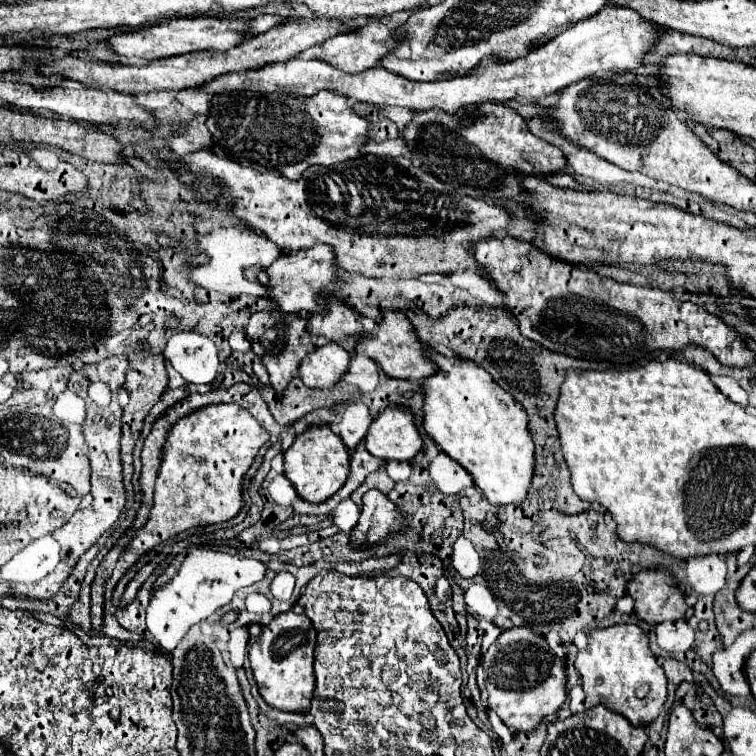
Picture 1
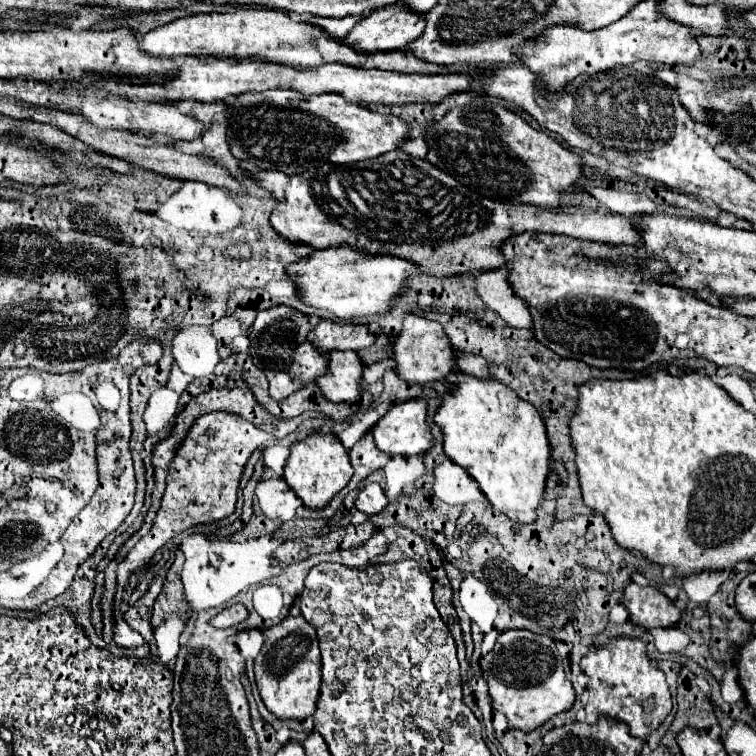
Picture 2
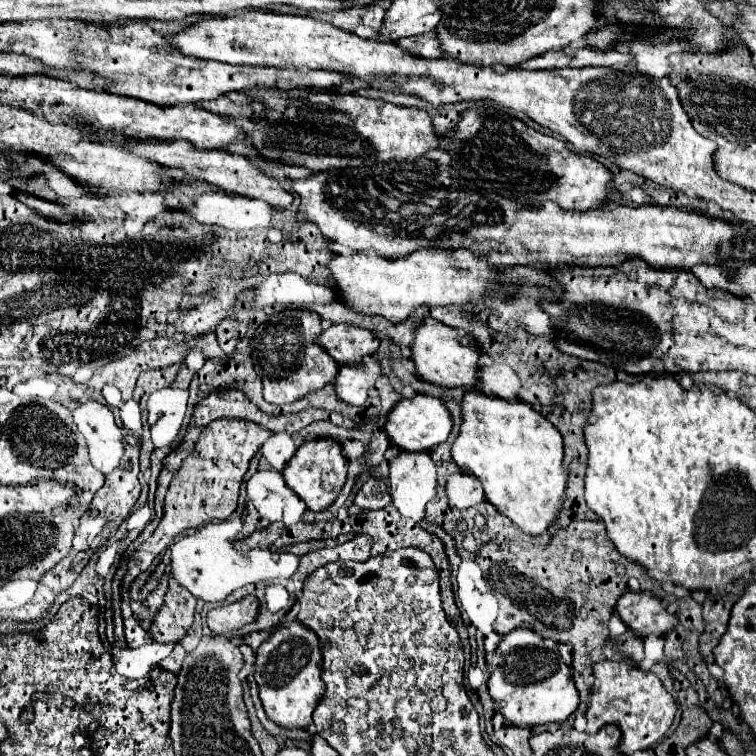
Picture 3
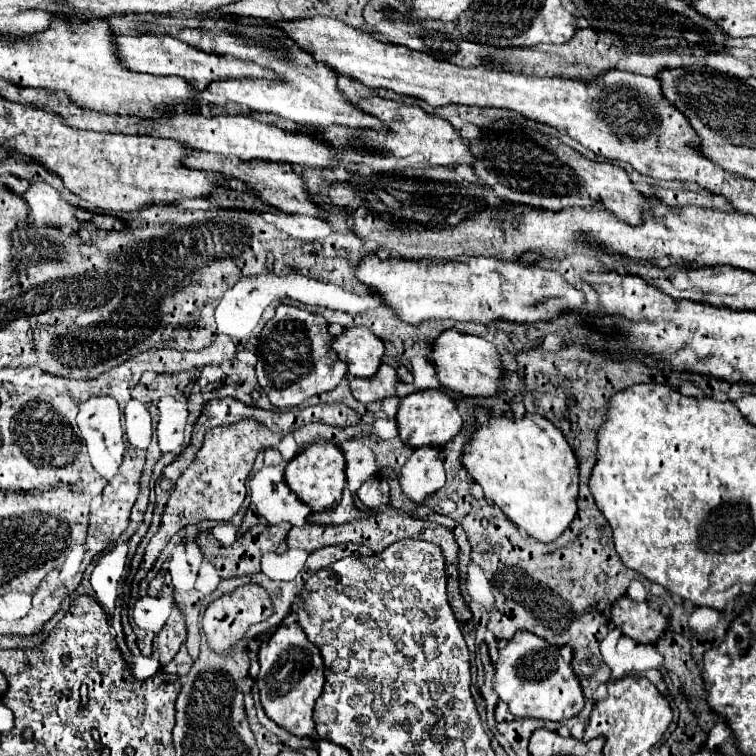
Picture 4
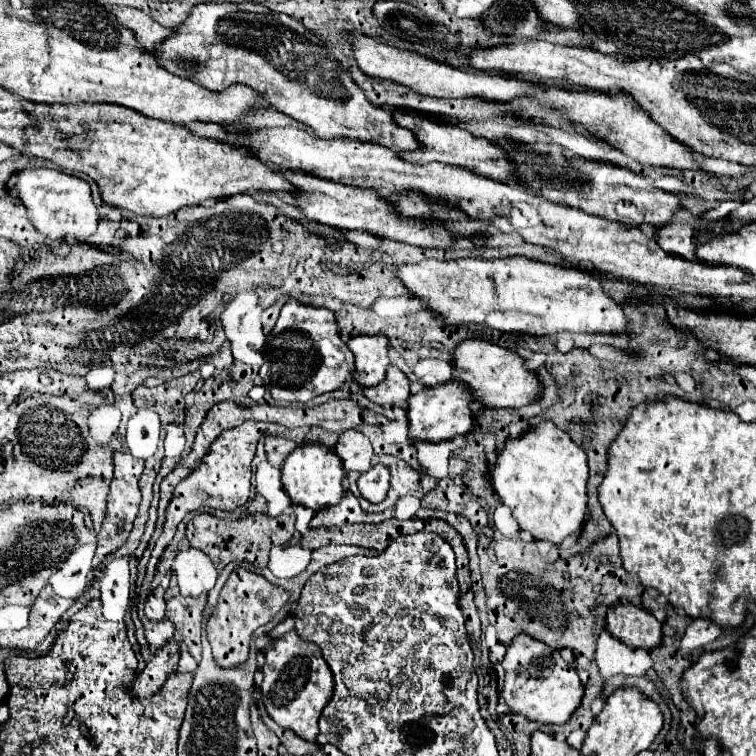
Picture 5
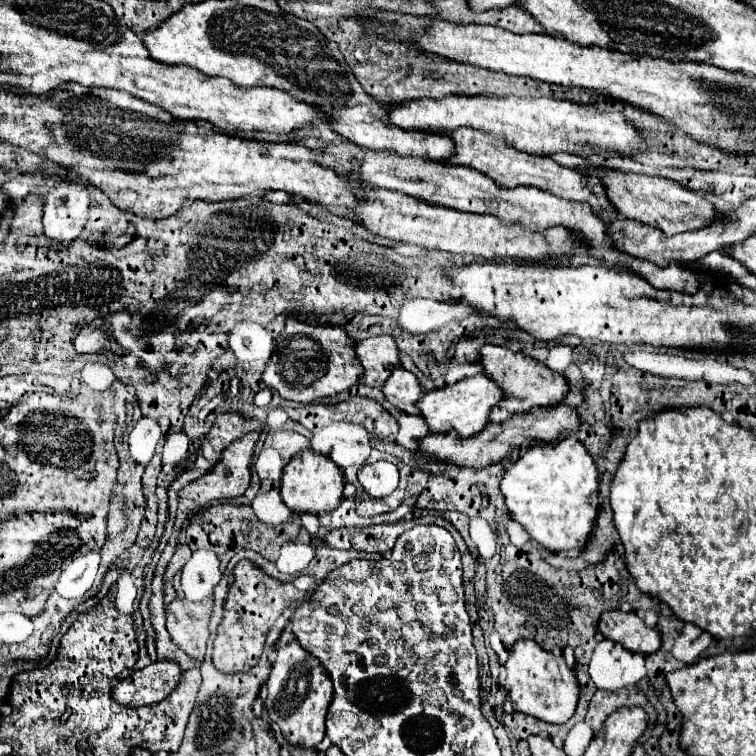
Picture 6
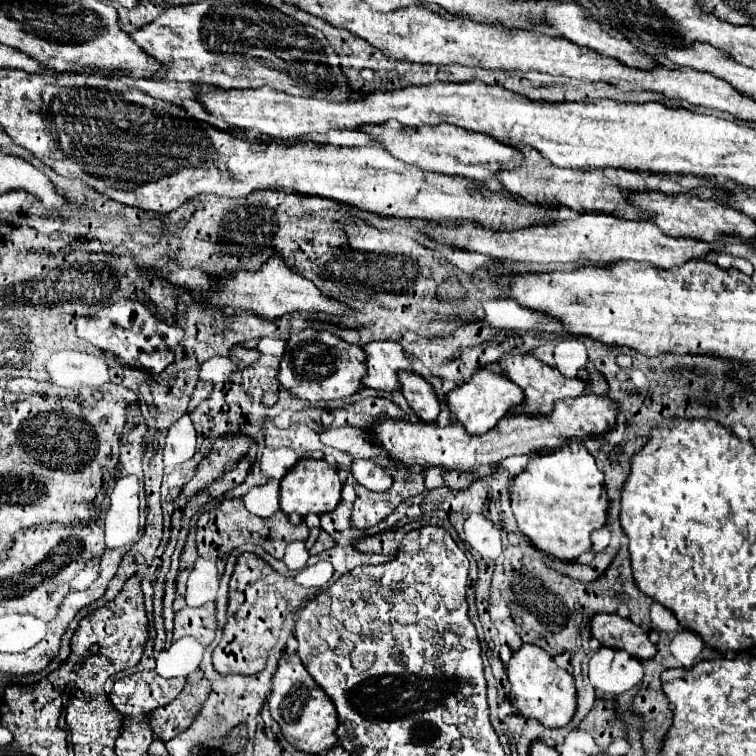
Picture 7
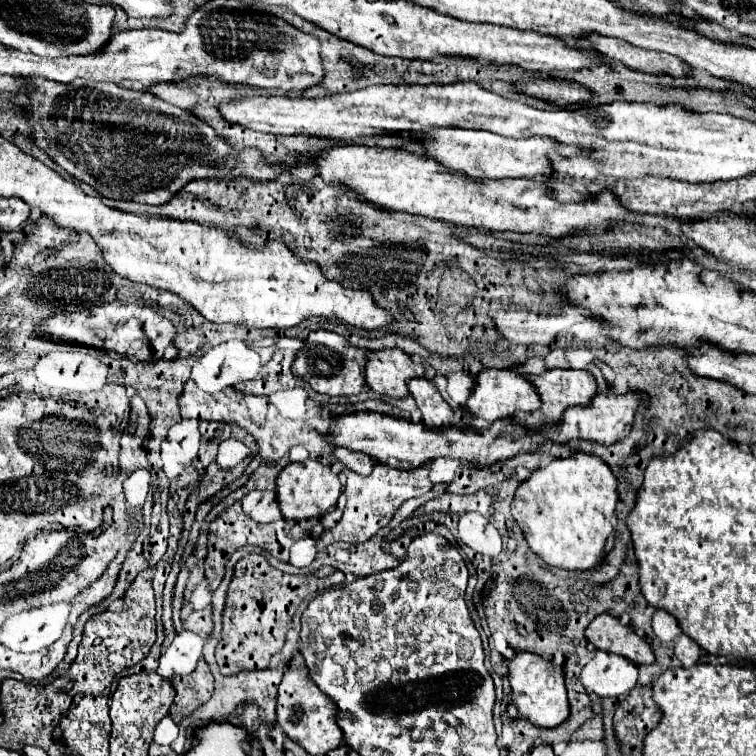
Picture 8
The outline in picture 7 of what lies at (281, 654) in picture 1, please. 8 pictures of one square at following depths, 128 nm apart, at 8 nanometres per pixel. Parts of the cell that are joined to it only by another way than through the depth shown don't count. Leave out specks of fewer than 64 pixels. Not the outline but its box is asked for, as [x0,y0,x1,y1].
[268,654,336,754]

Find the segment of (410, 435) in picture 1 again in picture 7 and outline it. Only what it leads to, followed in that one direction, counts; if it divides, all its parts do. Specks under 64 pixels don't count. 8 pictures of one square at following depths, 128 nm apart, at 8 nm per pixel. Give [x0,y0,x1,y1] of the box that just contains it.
[446,370,524,436]

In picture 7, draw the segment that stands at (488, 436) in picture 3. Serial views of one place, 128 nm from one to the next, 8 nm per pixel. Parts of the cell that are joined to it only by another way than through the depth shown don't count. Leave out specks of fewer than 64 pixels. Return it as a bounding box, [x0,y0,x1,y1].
[510,440,608,560]

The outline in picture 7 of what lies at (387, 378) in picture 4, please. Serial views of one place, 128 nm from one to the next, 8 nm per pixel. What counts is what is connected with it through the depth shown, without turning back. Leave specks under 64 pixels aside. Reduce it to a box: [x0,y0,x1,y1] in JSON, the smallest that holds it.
[398,372,440,422]

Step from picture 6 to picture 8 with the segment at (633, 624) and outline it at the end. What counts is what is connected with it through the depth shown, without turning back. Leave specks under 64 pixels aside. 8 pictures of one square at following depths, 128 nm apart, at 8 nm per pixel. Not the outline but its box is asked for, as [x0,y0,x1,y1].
[586,614,654,664]

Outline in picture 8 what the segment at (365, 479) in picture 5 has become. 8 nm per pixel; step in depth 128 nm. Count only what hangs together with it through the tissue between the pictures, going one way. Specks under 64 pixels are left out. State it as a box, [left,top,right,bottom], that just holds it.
[334,446,374,476]

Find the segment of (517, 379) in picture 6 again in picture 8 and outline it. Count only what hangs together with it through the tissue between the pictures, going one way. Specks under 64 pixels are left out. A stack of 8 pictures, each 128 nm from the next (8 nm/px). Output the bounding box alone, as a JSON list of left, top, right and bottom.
[512,368,596,430]

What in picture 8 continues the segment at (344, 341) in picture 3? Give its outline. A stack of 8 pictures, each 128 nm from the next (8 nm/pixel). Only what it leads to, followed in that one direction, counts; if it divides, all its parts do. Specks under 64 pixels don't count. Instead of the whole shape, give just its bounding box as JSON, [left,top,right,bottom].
[366,348,424,398]

